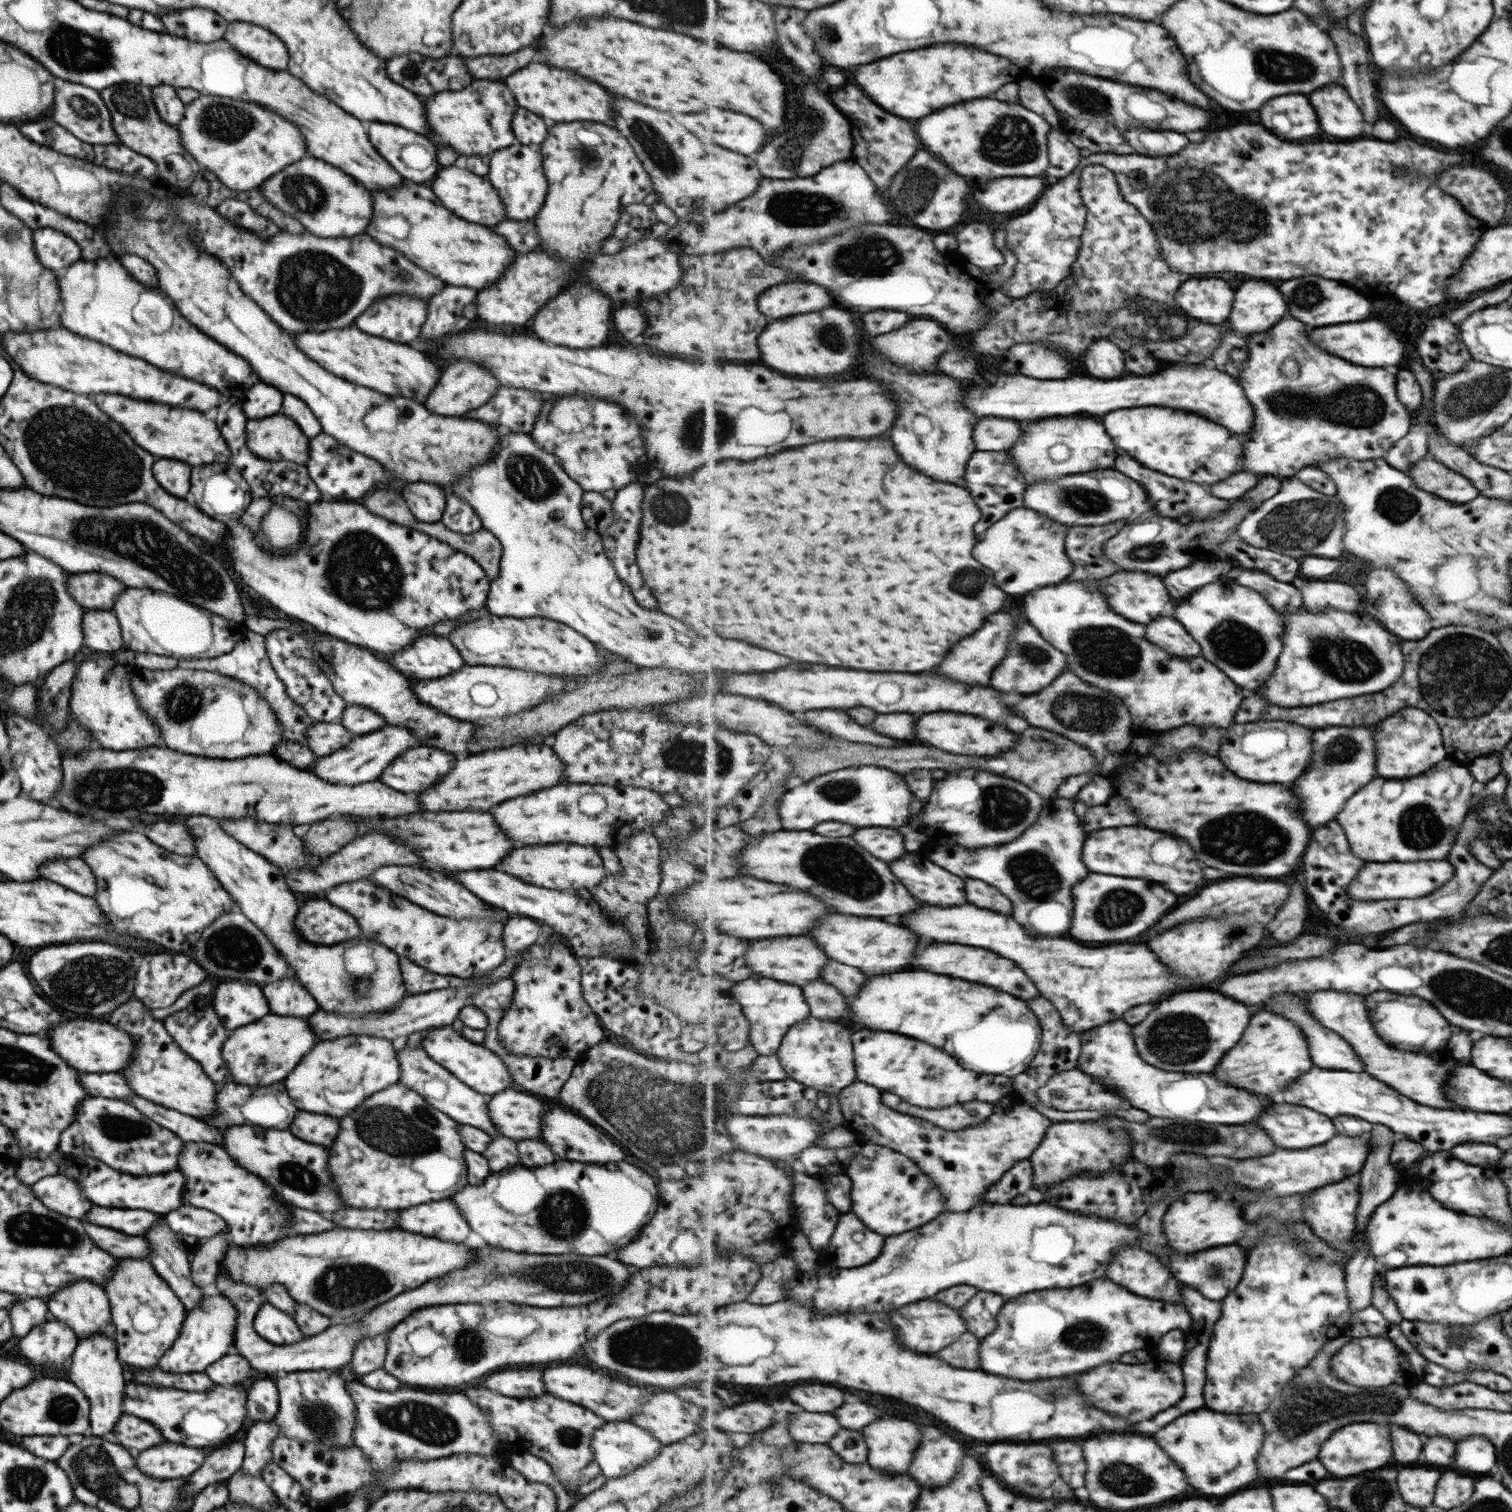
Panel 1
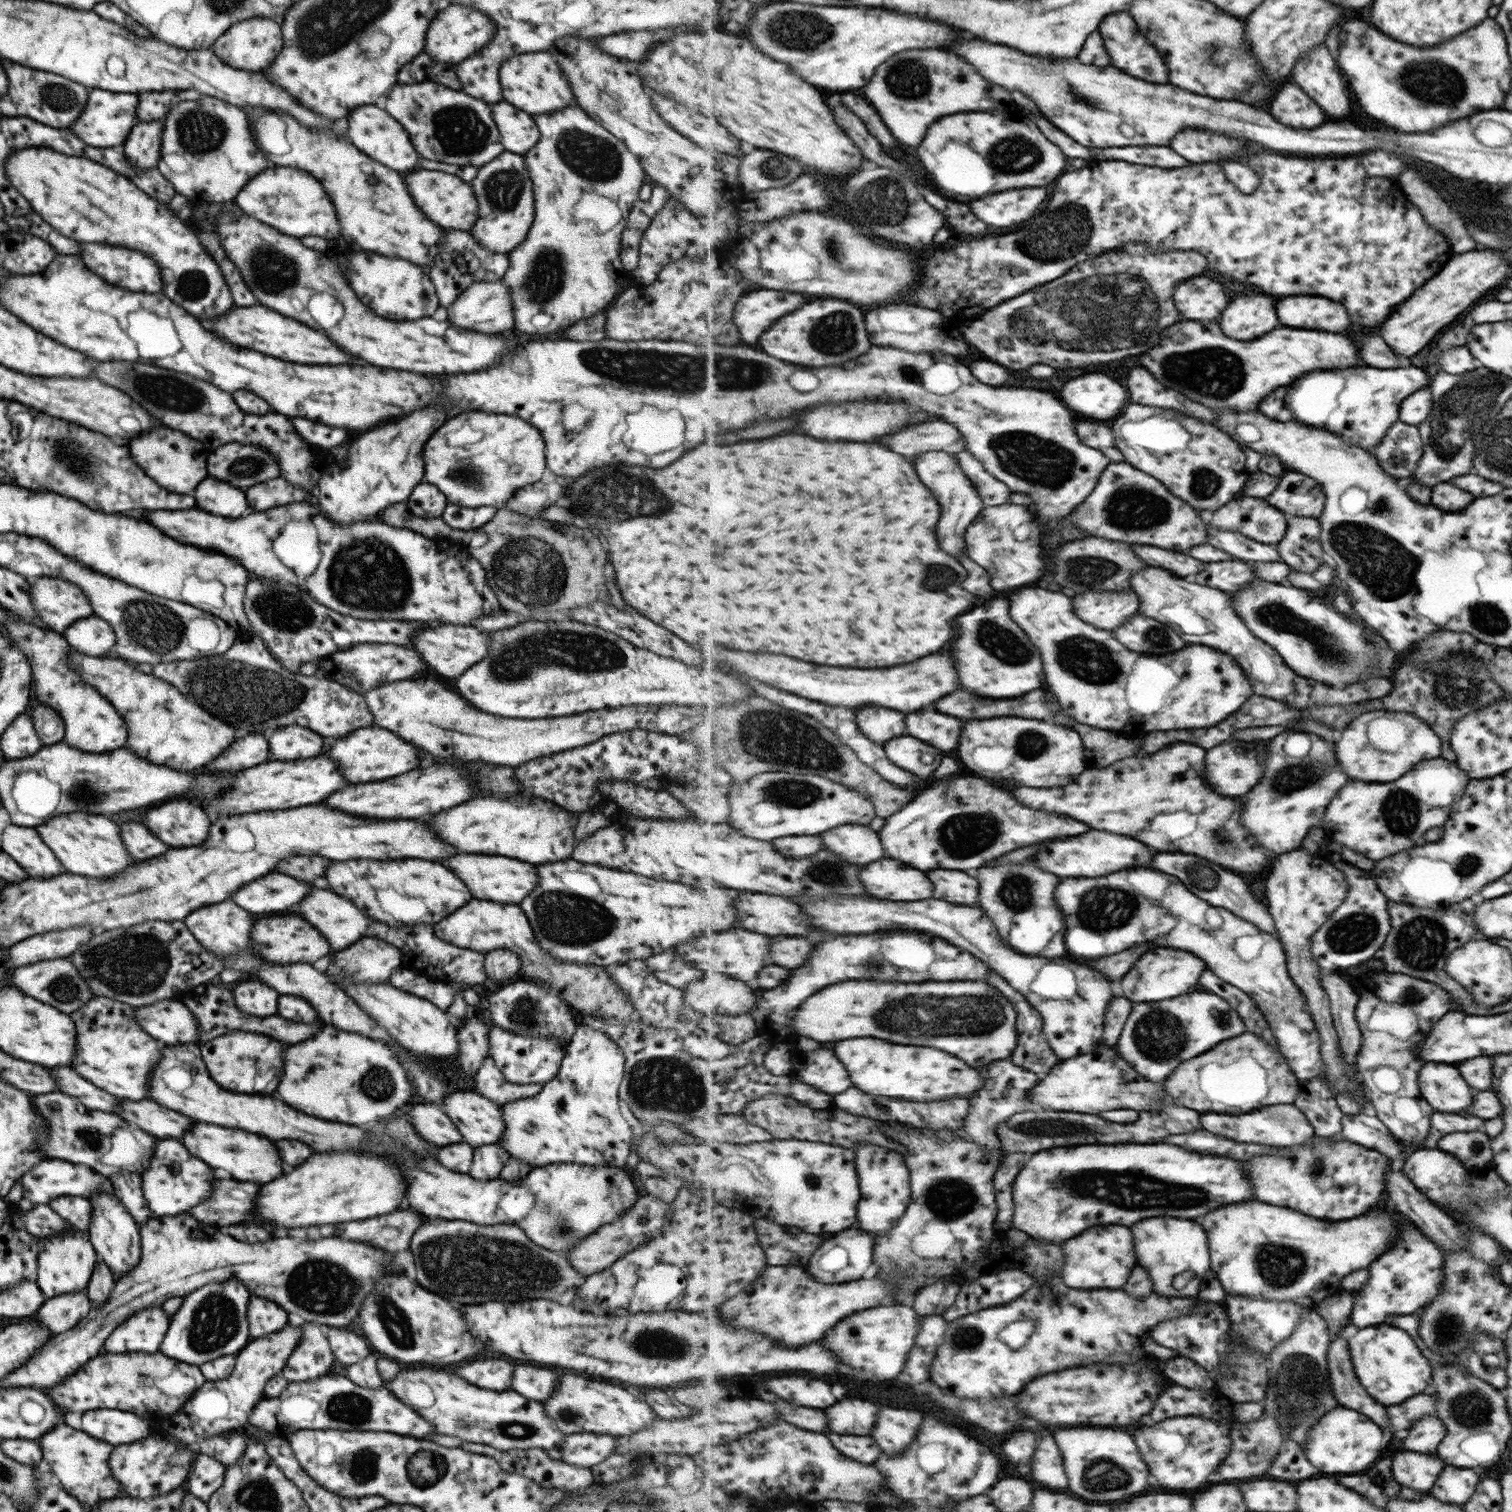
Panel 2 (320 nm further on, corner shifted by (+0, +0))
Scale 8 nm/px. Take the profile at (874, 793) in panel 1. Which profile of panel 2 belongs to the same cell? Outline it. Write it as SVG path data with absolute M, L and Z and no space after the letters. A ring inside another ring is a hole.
M784 770L766 772L740 783L734 781L727 792L731 805L730 825L737 828L741 834L757 840L775 840L783 836L805 836L805 834L815 836L841 824L867 826L875 818L875 805L865 795L851 791L843 784L821 775L793 774Z

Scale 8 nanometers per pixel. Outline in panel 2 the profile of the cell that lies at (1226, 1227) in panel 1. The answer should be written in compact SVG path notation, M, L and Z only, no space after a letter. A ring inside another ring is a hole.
M1149 1218L1145 1222L1137 1222L1137 1226L1131 1227L1135 1236L1135 1246L1137 1246L1137 1258L1139 1264L1149 1271L1149 1276L1154 1284L1154 1292L1165 1296L1194 1297L1201 1290L1201 1278L1212 1269L1212 1254L1209 1248L1209 1235L1205 1228L1193 1220L1179 1220L1179 1218ZM1191 1271L1196 1275L1194 1280L1190 1280L1183 1288L1176 1290L1173 1288L1173 1278L1177 1274Z

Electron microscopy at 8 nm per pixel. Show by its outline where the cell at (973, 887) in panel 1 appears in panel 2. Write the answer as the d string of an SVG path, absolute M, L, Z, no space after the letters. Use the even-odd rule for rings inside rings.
M929 870L929 878L935 884L935 898L953 904L973 904L979 900L979 880L964 870Z

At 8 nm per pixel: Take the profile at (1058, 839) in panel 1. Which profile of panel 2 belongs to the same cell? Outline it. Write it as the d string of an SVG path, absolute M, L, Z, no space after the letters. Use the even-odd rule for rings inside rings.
M1009 864L1009 866L985 866L979 869L981 904L989 918L995 922L1001 938L1021 954L1063 958L1067 923L1065 914L1057 906L1055 888L1061 882L1055 874L1045 874L1035 864Z

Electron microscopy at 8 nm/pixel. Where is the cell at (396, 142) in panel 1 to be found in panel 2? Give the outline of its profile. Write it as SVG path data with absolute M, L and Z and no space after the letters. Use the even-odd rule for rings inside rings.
M369 104L369 106L359 106L347 116L347 136L351 144L361 150L365 156L377 160L379 164L397 170L397 172L411 172L417 164L417 154L405 134L406 130L401 128L402 124L397 122L387 111Z

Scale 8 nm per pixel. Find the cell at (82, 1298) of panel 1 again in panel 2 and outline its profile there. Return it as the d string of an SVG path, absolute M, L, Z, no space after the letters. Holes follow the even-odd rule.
M78 1229L67 1230L57 1236L41 1237L41 1243L37 1247L37 1270L34 1282L47 1298L83 1291L88 1285L97 1260L99 1259L92 1244L89 1243L88 1235Z

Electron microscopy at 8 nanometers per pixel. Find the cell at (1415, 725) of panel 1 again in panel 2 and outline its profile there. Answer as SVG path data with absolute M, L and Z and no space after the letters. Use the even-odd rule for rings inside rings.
M1381 709L1358 716L1347 728L1337 746L1337 760L1345 774L1363 782L1391 782L1409 772L1422 761L1440 757L1440 739L1432 728L1410 712L1389 712Z

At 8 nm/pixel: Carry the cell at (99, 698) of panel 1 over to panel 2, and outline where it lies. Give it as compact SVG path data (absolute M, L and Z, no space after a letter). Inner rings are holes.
M17 621L15 624L6 626L8 636L21 651L21 654L28 660L31 669L32 689L35 700L52 708L63 722L63 740L66 746L77 749L83 753L100 754L109 753L114 749L125 747L127 744L127 725L117 714L117 711L107 702L92 686L80 679L80 676L68 667L66 658L71 651L75 651L67 644L62 634L55 633L40 627L37 624L23 623Z

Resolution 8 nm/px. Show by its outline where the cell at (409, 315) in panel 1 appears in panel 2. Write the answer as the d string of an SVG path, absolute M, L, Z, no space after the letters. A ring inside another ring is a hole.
M347 249L347 279L349 288L357 294L357 298L367 304L379 316L395 316L401 320L417 320L423 316L431 316L439 307L438 298L431 280L423 278L422 268L417 268L399 258L386 258L373 252L352 251Z

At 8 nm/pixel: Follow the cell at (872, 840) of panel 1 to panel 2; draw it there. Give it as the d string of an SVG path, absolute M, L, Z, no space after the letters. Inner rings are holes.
M843 825L837 830L823 834L823 848L842 854L845 861L855 864L871 864L883 858L883 844L880 834L873 832L869 825Z

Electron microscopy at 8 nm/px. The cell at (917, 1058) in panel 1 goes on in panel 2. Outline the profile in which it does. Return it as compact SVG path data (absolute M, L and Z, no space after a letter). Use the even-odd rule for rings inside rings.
M851 1038L839 1042L835 1050L837 1058L845 1062L855 1086L875 1096L933 1102L957 1096L969 1098L984 1085L984 1078L981 1078L978 1069L975 1070L976 1067L965 1064L953 1054L929 1046L903 1046L879 1038Z

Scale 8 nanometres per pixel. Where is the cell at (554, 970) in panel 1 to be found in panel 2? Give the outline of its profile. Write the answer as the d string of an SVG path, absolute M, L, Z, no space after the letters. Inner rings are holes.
M489 1024L489 1054L503 1075L505 1082L511 1084L540 1084L549 1082L557 1074L565 1042L554 1036L521 1036L509 1030Z

